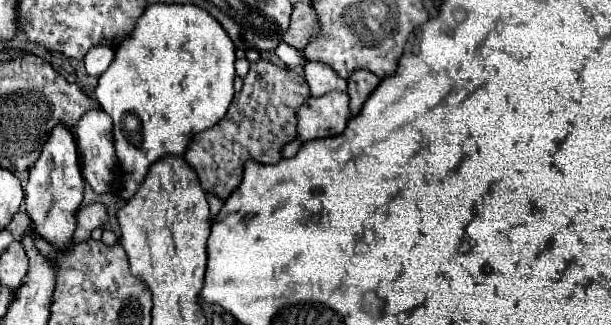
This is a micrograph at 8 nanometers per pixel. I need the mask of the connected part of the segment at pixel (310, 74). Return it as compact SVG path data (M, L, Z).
M308 62L304 68L306 82L310 86L312 96L324 96L326 92L346 92L346 80L342 80L332 68L318 64L318 62Z

